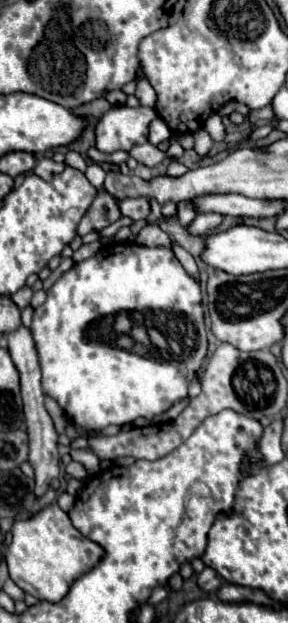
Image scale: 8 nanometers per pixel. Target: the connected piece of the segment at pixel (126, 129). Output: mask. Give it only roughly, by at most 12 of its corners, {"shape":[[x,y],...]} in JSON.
{"shape":[[114,106],[96,148],[130,152],[148,138],[154,108]]}

